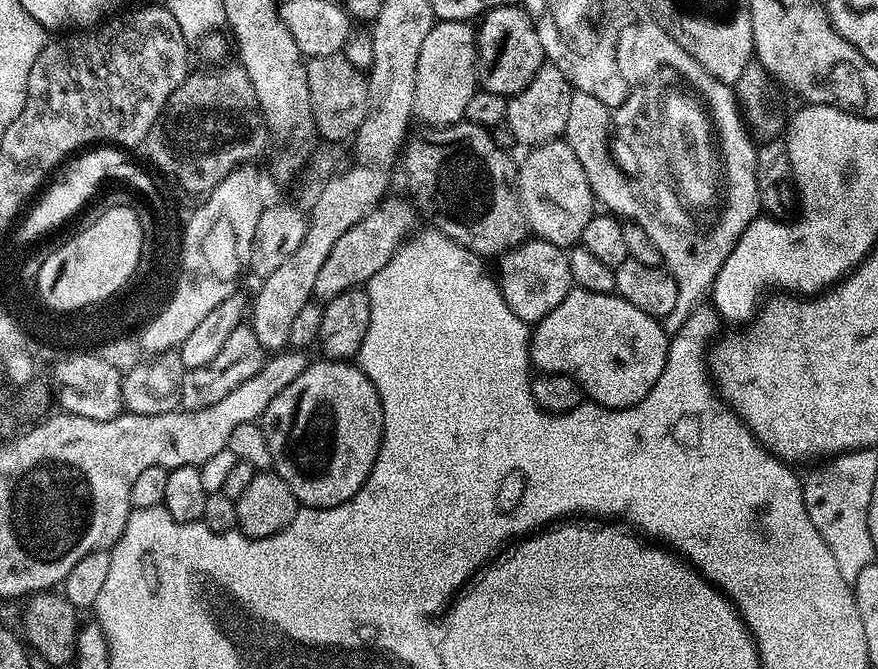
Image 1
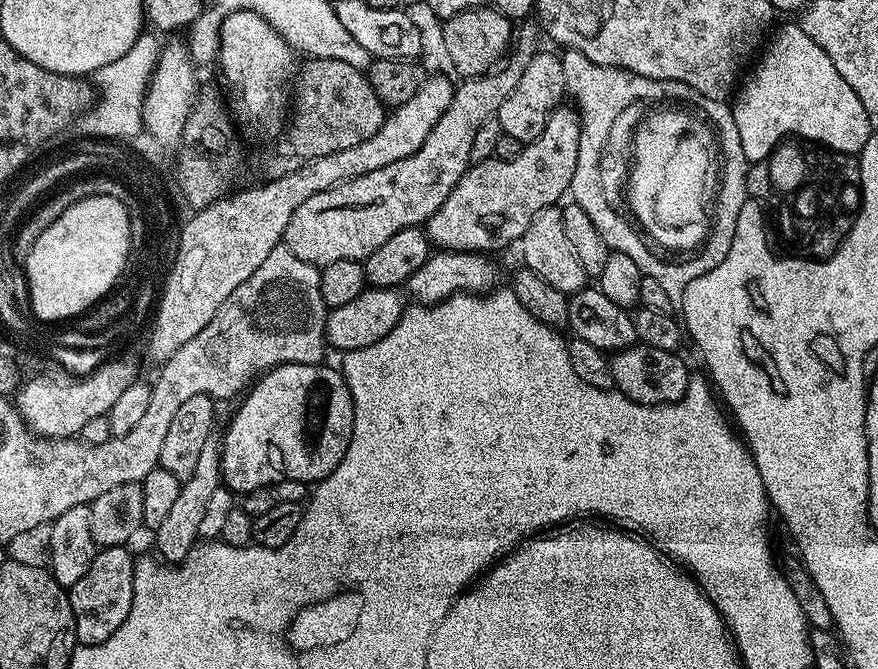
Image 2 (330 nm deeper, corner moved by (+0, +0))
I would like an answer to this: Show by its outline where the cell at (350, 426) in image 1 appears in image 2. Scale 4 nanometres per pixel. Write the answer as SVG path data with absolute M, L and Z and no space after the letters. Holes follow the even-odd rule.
M285 362L277 364L275 368L269 368L267 372L263 373L247 389L244 401L240 404L240 409L232 416L232 421L228 424L228 429L224 432L224 440L219 441L220 445L220 478L223 487L227 488L233 494L243 494L246 492L253 492L259 488L269 487L270 482L277 480L303 480L305 482L319 482L327 478L338 466L338 462L342 462L342 458L346 454L346 446L352 437L352 395L344 381L343 371L332 368L327 368L327 363L321 362L319 364L293 364Z

